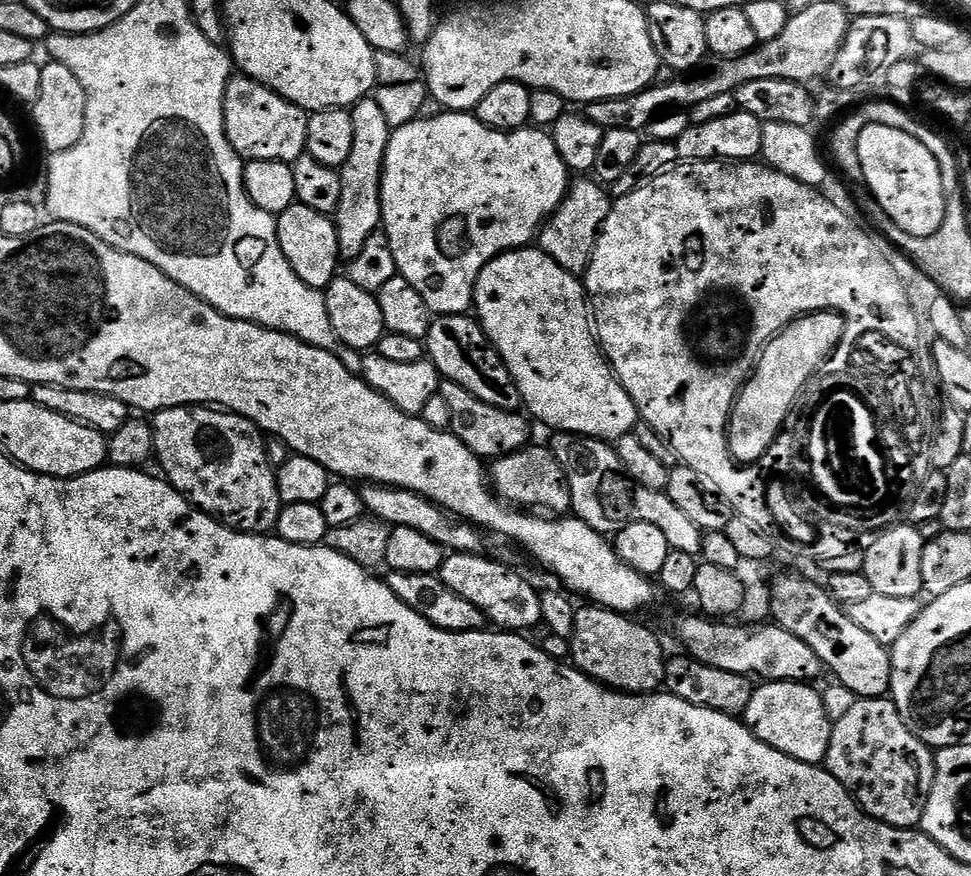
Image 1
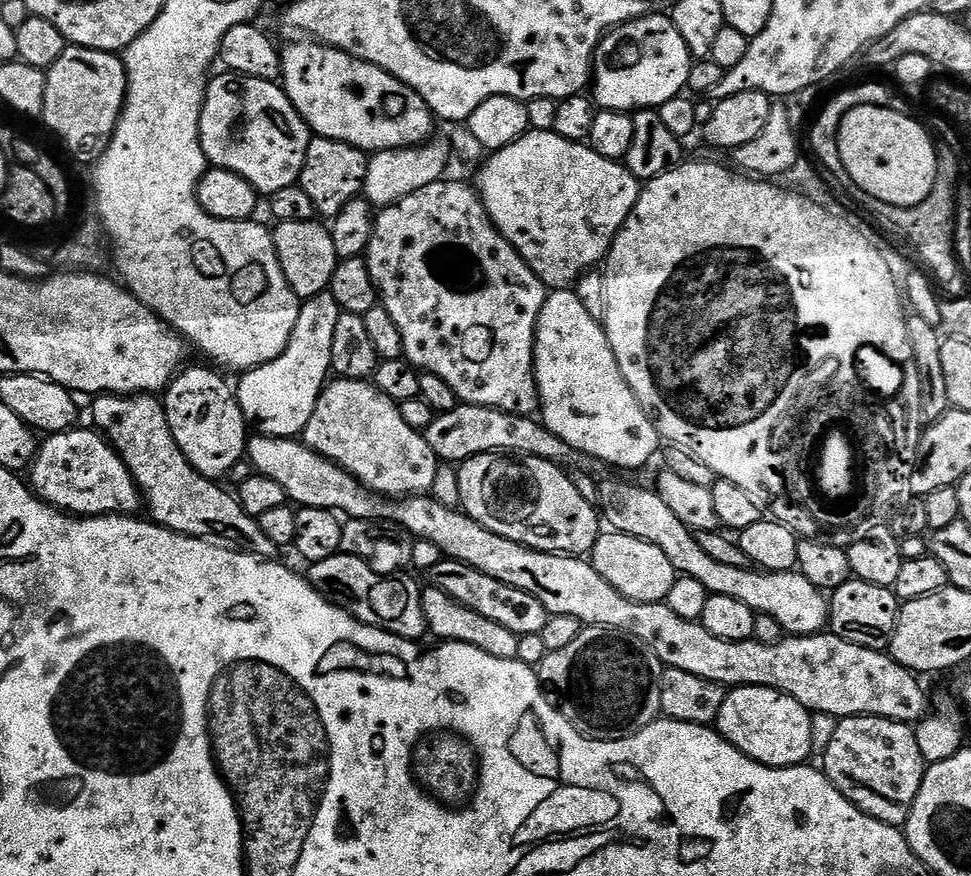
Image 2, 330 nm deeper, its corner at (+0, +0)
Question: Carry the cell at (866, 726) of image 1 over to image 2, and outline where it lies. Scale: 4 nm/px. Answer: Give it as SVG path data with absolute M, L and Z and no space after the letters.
M846 716L837 723L830 746L822 753L822 771L828 781L835 786L855 808L862 810L870 818L903 829L908 815L918 798L918 790L924 781L926 762L922 750L918 750L918 738L913 725L903 724L881 716Z

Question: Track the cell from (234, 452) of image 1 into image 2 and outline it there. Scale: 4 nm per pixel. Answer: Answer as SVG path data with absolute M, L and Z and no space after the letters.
M185 367L168 385L162 396L162 403L166 410L166 422L170 422L170 434L174 434L174 442L186 454L190 466L198 470L208 480L219 481L239 460L243 461L246 456L250 429L244 420L242 410L236 401L233 385L227 384L212 368L188 368Z

